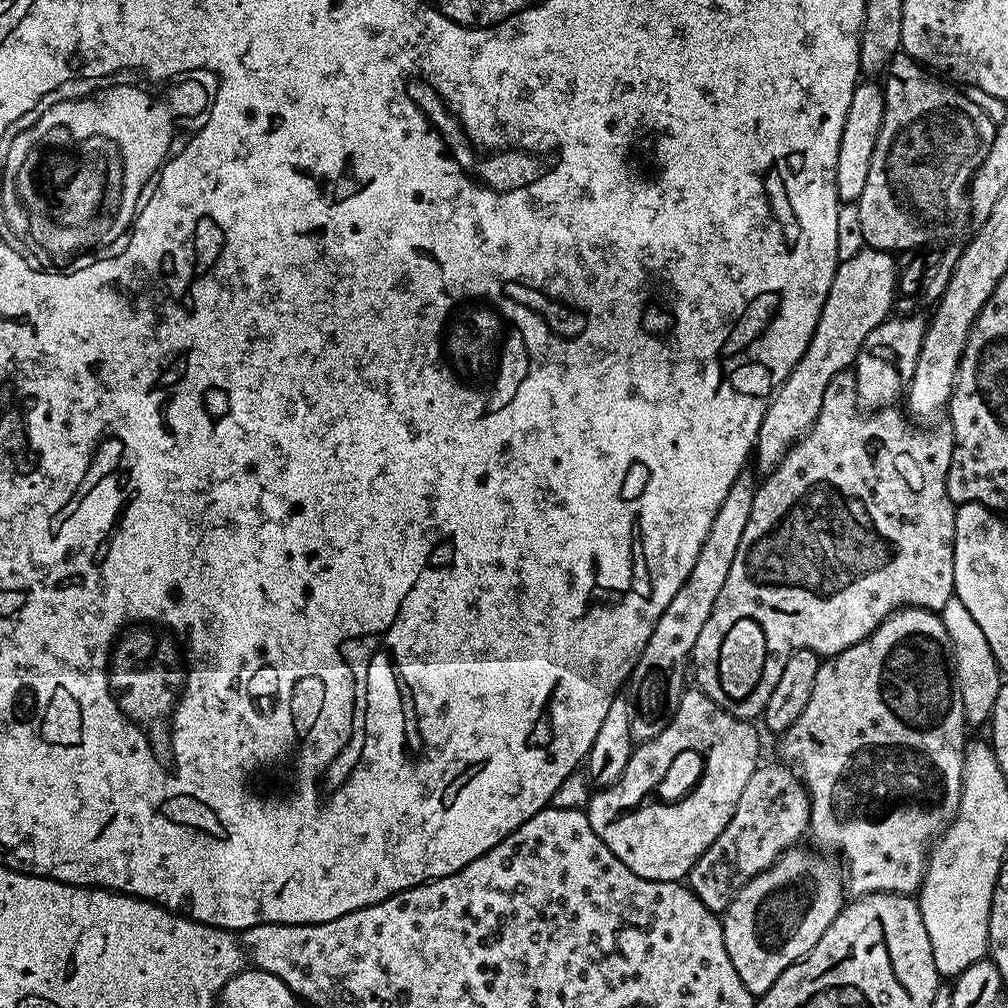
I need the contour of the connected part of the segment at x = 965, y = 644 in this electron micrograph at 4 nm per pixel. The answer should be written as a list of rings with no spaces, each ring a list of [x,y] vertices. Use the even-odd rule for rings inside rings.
[[[955,598],[948,600],[939,613],[939,618],[946,626],[946,634],[949,635],[952,646],[952,663],[955,665],[958,690],[961,691],[965,725],[987,725],[992,719],[992,711],[998,702],[1002,683],[1002,673],[994,658],[994,650],[990,650],[990,642],[986,642],[986,634],[982,634],[978,622],[974,622],[970,610],[966,610],[966,606],[962,606],[960,600]]]

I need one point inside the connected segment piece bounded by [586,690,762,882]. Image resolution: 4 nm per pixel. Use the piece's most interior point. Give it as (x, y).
(660, 842)

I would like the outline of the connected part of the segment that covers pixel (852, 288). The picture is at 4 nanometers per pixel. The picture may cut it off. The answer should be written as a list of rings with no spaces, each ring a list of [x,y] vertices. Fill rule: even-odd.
[[[866,246],[854,254],[854,258],[837,263],[818,326],[811,329],[812,337],[804,353],[793,363],[788,377],[777,388],[762,418],[754,445],[754,464],[756,460],[761,473],[771,472],[789,448],[807,435],[822,410],[822,394],[826,394],[830,378],[839,372],[849,371],[855,365],[858,350],[862,342],[866,342],[866,334],[889,318],[893,311],[892,295],[896,296],[898,292],[898,271],[892,260],[895,260],[893,253],[879,252],[876,248]]]

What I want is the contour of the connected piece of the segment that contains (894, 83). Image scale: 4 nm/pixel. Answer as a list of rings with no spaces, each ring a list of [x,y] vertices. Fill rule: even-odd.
[[[903,50],[896,52],[894,58],[888,63],[886,71],[882,76],[882,87],[884,89],[884,113],[882,114],[882,130],[876,139],[874,146],[874,158],[870,162],[870,172],[884,172],[884,152],[888,152],[888,140],[896,136],[896,128],[900,124],[908,124],[912,116],[920,116],[924,108],[936,108],[940,100],[956,100],[961,89],[937,78],[929,69],[925,68],[914,58],[907,56]]]

